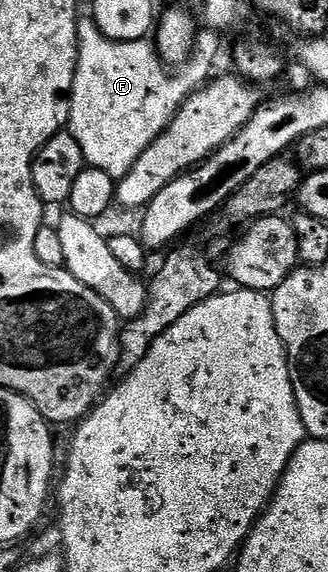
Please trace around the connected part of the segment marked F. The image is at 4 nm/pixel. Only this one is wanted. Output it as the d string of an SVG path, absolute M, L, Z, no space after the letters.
M91 18L77 19L78 62L68 101L67 131L82 146L87 167L106 170L119 182L138 158L164 133L176 111L193 91L213 75L221 37L204 30L196 37L192 56L171 76L162 67L160 53L151 39L118 42L106 38Z

